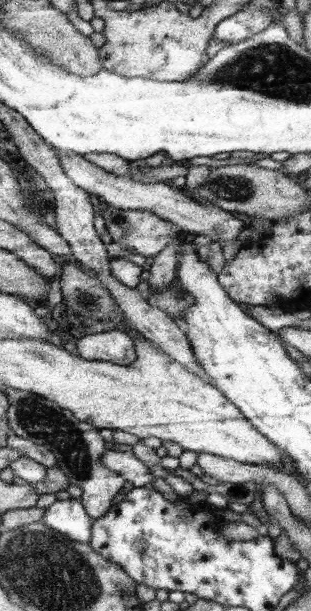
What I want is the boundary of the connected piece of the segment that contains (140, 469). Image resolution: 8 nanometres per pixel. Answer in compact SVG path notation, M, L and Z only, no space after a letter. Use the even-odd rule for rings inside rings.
M106 449L100 455L101 463L112 472L121 475L126 482L133 483L134 487L152 485L155 477L131 450Z

